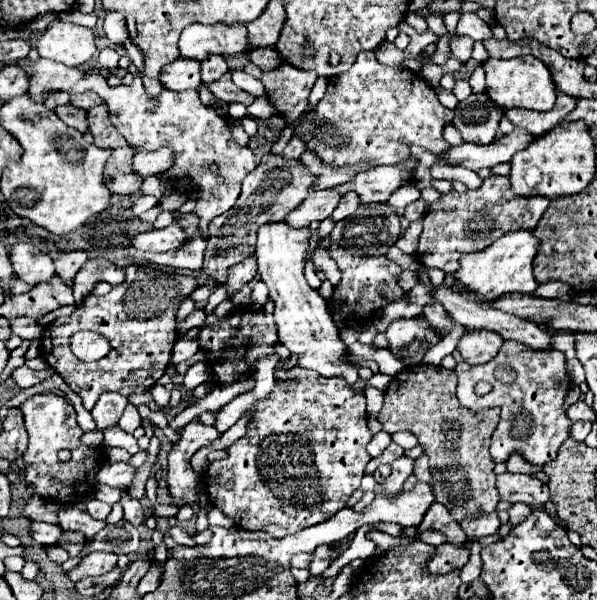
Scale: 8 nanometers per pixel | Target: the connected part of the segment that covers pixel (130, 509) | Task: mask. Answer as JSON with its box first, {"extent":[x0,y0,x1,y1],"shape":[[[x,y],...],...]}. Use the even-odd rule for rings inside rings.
{"extent":[119,491,145,525],"shape":[[[125,491],[123,495],[121,495],[121,499],[119,499],[119,503],[123,505],[123,511],[125,511],[125,521],[129,521],[131,525],[141,525],[143,523],[143,519],[145,519],[145,513],[143,513],[143,507],[141,507],[141,503],[139,503],[139,499],[135,499],[135,497],[131,497],[129,495],[129,491]]]}

